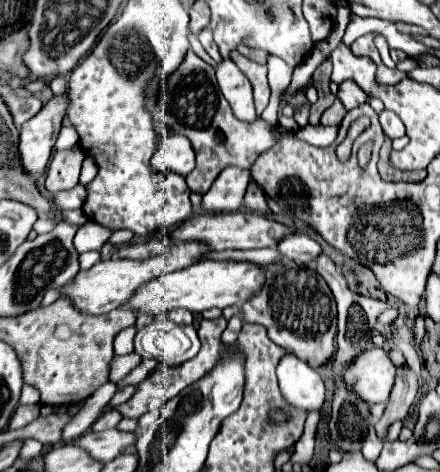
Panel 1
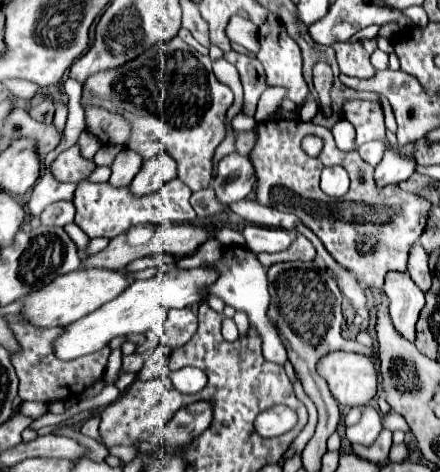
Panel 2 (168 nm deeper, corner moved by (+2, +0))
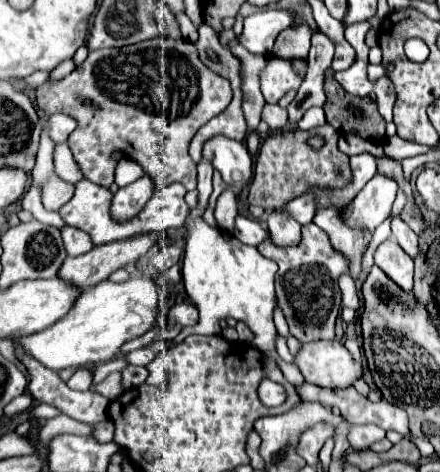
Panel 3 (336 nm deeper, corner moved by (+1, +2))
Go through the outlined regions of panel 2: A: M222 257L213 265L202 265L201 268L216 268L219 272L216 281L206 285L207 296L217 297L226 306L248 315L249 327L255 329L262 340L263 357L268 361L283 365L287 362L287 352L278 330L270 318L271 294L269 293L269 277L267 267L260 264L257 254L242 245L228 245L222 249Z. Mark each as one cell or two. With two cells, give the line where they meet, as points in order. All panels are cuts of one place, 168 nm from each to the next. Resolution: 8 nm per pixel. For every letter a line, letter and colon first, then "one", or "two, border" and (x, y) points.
A: one

